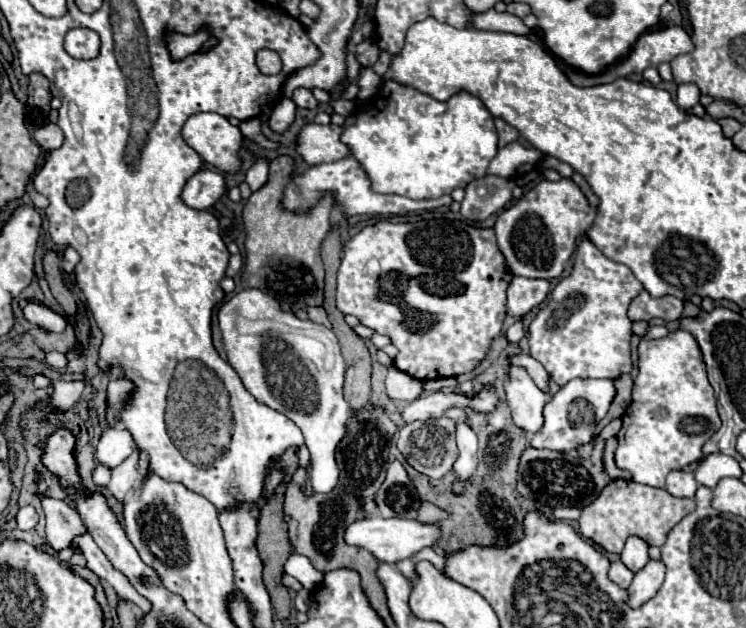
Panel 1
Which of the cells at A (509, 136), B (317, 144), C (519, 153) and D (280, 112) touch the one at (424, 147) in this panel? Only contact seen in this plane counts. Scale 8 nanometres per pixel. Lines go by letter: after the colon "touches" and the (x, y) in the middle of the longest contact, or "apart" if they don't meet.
A: touches (497, 133)
B: touches (343, 142)
C: touches (491, 160)
D: apart

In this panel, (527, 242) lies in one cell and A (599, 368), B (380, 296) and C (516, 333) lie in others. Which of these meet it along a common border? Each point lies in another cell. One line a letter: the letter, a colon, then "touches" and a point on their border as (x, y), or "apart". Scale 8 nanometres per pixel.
A: touches (576, 247)
B: touches (501, 252)
C: apart

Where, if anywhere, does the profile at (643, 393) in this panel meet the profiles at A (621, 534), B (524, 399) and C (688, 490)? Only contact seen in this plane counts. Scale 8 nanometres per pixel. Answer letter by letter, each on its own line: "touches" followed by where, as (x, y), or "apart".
A: touches (646, 485)
B: apart
C: touches (668, 473)

